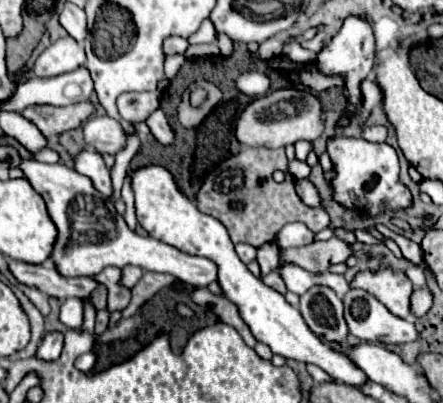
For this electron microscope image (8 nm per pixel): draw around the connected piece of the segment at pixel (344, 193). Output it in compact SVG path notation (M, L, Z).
M334 137L328 141L328 153L336 167L336 179L330 183L336 201L346 207L358 207L370 215L382 213L386 207L402 209L412 203L410 191L398 181L398 155L388 143L370 143L366 139Z

